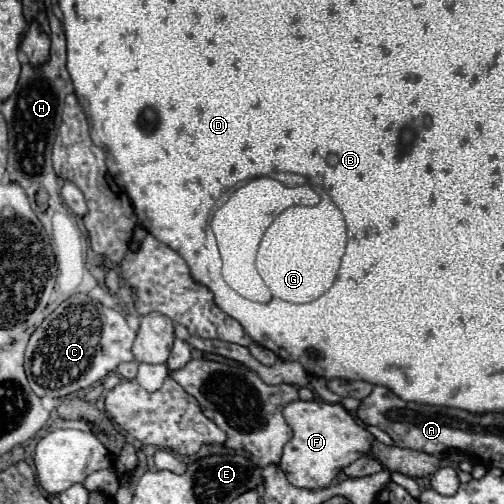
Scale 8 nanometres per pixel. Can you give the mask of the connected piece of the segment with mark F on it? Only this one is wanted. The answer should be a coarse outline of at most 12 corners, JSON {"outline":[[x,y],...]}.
{"outline":[[340,406],[282,408],[280,468],[318,490],[368,454],[374,436]]}

